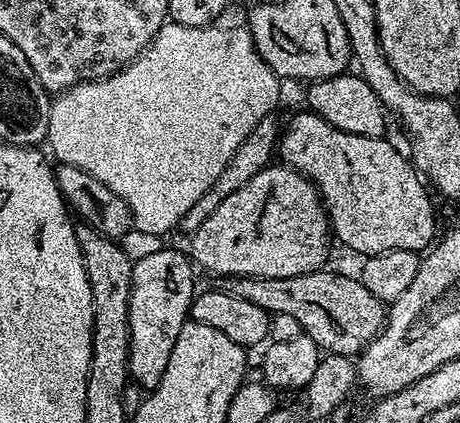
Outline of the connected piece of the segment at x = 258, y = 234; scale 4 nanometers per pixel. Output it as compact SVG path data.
M270 164L262 168L251 180L243 184L215 208L197 230L192 231L191 258L198 267L203 266L224 276L255 276L256 278L286 278L320 270L329 258L331 223L318 187L302 171L288 164Z

